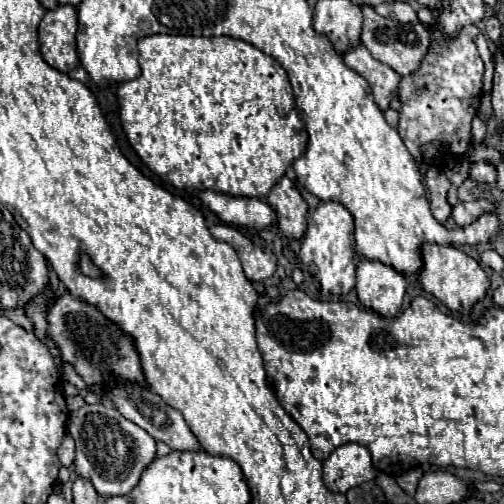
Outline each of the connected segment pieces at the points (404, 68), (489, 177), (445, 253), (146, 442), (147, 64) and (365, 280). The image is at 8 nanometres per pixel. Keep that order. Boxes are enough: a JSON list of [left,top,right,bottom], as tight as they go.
[[360,6,432,76],[470,162,496,184],[418,244,490,314],[66,402,156,498],[118,34,308,198],[356,260,406,318]]

